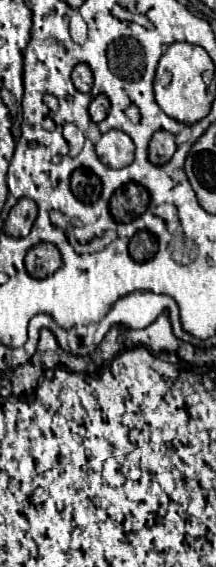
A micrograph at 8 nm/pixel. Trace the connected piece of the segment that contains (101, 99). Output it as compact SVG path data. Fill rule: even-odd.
M98 95L92 99L90 103L90 117L94 123L100 123L102 119L106 119L108 115L108 109L110 109L110 101L106 95Z

